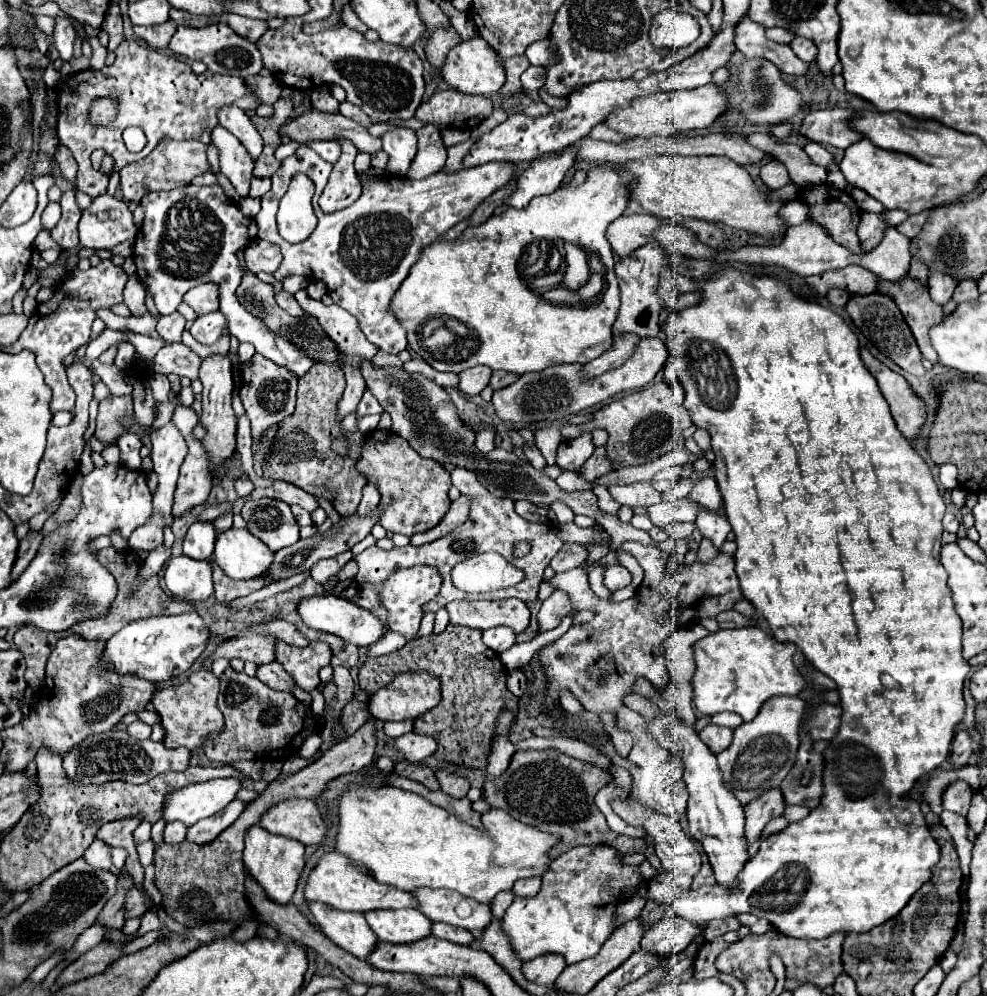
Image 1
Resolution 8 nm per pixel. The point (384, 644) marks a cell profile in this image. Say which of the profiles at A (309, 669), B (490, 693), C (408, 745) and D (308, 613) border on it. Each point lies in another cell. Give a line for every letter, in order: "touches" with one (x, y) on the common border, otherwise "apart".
A: apart
B: touches (389, 652)
C: apart
D: touches (378, 640)

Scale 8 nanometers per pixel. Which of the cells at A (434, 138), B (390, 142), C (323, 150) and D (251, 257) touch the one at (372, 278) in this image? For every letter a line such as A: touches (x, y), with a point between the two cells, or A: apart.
A: touches (425, 177)
B: touches (395, 176)
C: touches (318, 154)
D: touches (278, 249)

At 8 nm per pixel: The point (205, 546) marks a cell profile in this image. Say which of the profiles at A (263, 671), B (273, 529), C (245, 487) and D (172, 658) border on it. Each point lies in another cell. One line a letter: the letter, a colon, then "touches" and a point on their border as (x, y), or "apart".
A: apart
B: apart
C: apart
D: apart

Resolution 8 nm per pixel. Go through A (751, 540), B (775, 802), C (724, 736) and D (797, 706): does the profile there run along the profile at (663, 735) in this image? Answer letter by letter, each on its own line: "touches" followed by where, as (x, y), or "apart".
A: touches (739, 877)
B: touches (744, 826)
C: touches (706, 744)
D: touches (725, 783)

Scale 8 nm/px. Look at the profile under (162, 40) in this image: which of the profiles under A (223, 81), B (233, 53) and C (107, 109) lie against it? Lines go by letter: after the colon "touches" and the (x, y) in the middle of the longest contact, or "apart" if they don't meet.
A: touches (149, 45)
B: touches (171, 38)
C: apart

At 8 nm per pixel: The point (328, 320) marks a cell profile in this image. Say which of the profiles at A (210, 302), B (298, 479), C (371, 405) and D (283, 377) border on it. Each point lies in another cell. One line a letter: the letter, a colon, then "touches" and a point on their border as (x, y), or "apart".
A: apart
B: touches (343, 391)
C: touches (359, 401)
D: apart

